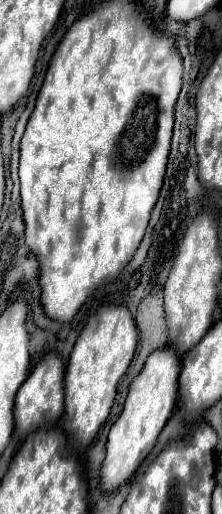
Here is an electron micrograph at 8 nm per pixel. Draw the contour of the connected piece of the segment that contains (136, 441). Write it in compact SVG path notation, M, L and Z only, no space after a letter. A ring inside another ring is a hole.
M164 347L164 349L156 349L146 359L146 365L138 373L138 377L130 383L124 409L118 421L112 425L106 443L106 459L100 469L100 485L104 491L114 493L120 485L128 483L128 479L136 473L140 463L156 445L158 435L166 425L166 421L170 419L176 405L178 373L180 373L180 357L170 347Z

